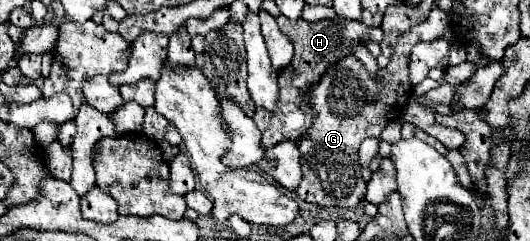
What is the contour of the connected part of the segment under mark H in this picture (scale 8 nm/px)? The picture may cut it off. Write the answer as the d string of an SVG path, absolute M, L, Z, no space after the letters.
M279 16L277 24L283 30L283 34L287 34L287 38L293 42L295 56L293 56L291 64L279 72L281 102L277 106L277 112L273 112L273 114L265 112L263 118L253 116L255 124L259 126L259 130L263 134L261 142L265 148L271 148L283 140L299 140L311 128L315 110L313 110L313 106L309 106L309 94L311 94L311 88L321 80L321 76L325 74L325 70L329 68L329 64L333 60L341 60L341 58L349 56L351 48L355 44L359 44L361 38L367 38L373 42L381 42L381 38L383 38L381 28L369 28L359 20L349 20L349 18L341 18L341 16L335 16L335 20L319 20L319 22L307 22L303 18L289 20L285 16Z

